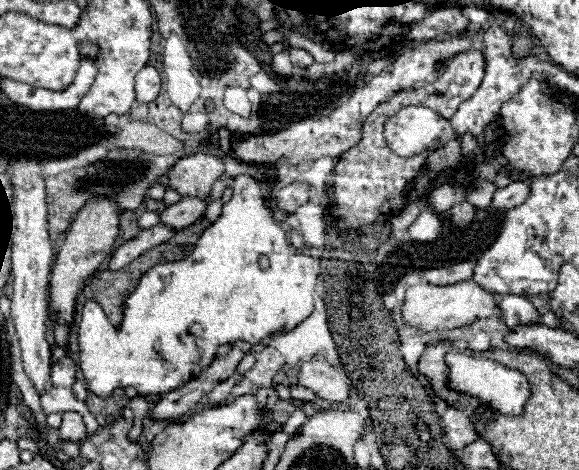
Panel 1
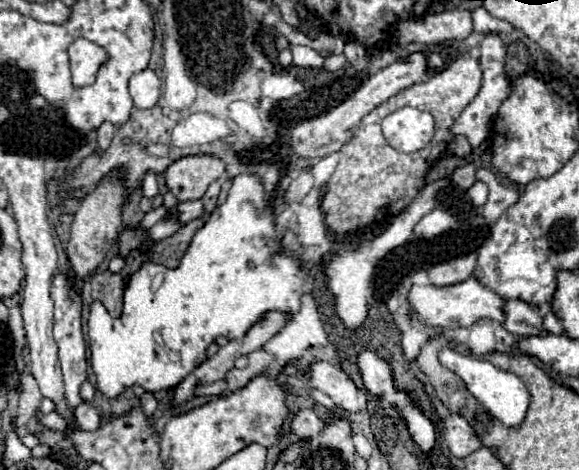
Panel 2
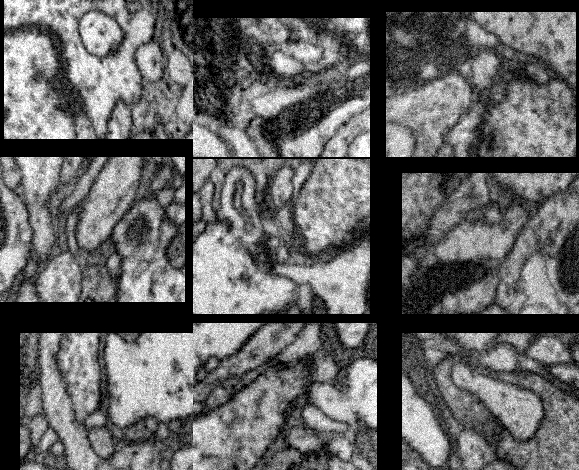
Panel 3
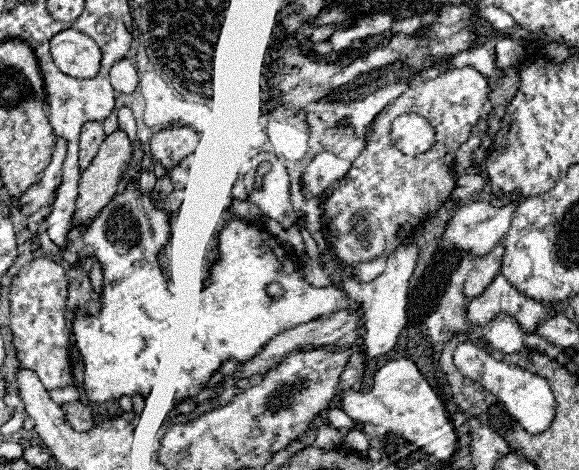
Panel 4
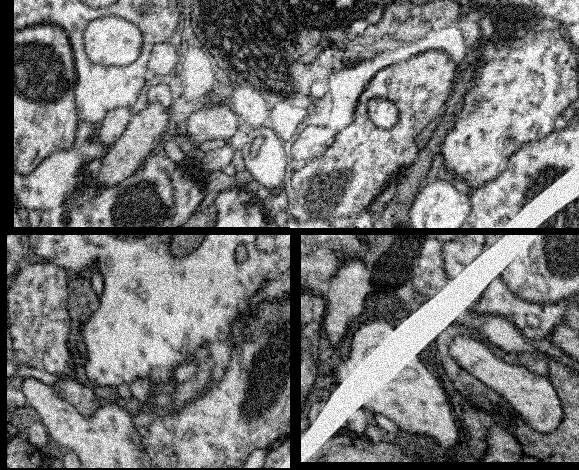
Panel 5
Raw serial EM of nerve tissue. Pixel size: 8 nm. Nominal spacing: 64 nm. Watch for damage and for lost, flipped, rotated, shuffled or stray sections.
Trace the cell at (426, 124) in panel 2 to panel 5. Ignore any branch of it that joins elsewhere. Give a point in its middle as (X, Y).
(384, 114)

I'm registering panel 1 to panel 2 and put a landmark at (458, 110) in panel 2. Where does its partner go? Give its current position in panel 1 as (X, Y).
(457, 109)

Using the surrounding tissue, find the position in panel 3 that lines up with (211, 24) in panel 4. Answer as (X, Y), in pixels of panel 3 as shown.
(219, 36)

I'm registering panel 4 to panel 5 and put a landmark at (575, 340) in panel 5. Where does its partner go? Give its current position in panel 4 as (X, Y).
(575, 336)

